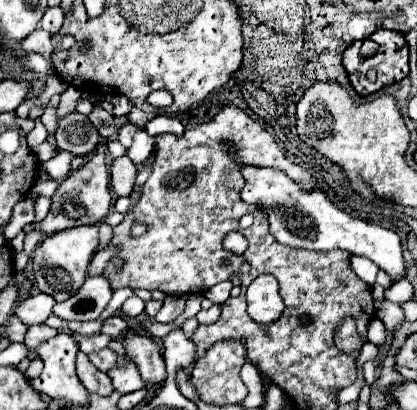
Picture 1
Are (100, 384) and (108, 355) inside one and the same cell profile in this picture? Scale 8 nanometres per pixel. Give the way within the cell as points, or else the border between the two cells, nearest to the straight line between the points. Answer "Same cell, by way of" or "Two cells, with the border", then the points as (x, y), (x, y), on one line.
Two cells, with the border (88, 355), (90, 363), (93, 364), (95, 368), (98, 368), (99, 370), (101, 370), (101, 372), (107, 373)

